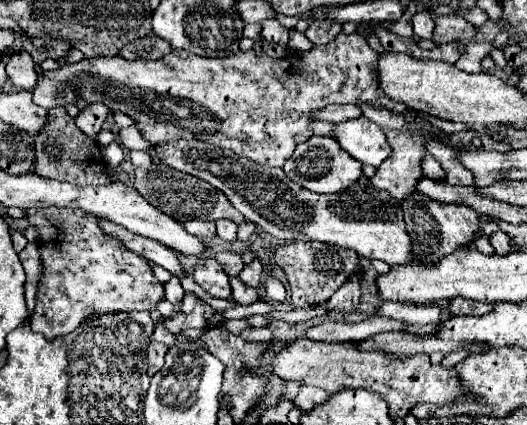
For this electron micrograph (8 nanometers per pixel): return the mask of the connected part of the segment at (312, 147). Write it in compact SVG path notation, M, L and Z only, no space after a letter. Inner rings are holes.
M312 136L296 146L294 154L284 164L284 172L290 180L312 192L332 194L358 182L358 178L362 176L362 164L358 160L352 160L352 156L348 156L348 152L344 152L340 144L336 144L336 140L328 136Z

